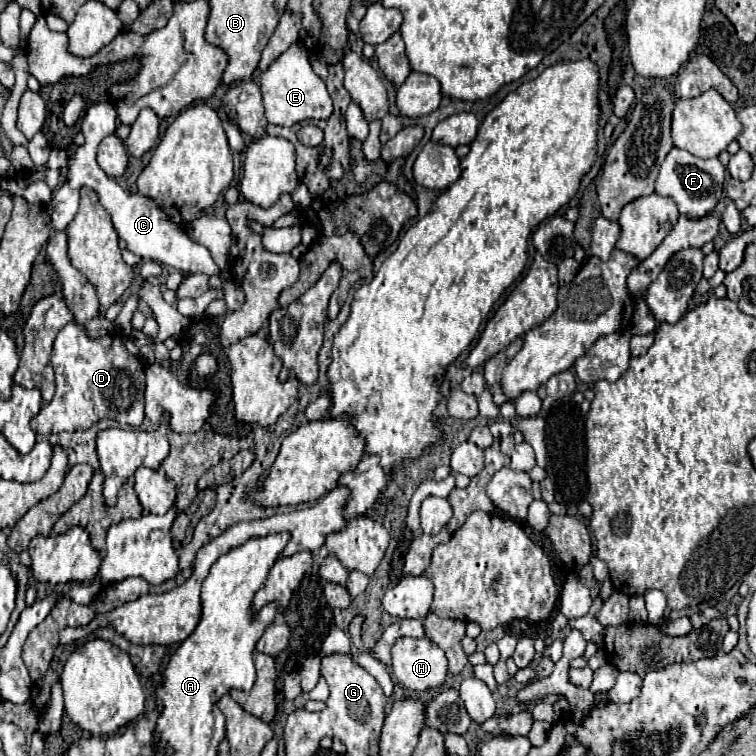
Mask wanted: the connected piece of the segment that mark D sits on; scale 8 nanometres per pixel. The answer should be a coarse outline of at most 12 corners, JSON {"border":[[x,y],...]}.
{"border":[[69,323],[35,433],[139,427],[145,367],[127,337]]}

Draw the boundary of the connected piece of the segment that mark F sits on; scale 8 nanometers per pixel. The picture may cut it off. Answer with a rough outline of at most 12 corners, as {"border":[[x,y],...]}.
{"border":[[673,147],[655,193],[703,217],[721,199],[725,167]]}

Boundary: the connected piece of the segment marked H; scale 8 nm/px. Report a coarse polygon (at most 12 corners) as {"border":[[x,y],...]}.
{"border":[[401,637],[393,675],[411,691],[439,687],[447,657],[427,637]]}

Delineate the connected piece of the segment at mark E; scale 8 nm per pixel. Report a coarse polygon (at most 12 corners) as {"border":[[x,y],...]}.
{"border":[[293,43],[261,75],[265,117],[291,127],[333,103]]}

